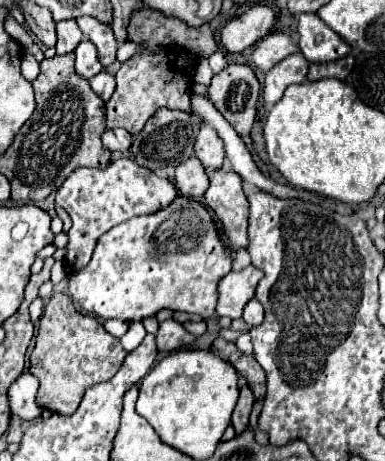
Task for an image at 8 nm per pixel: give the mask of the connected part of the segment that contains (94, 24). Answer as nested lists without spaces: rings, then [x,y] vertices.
[[[82,16],[76,22],[78,22],[80,30],[84,32],[84,36],[96,46],[98,60],[102,62],[102,66],[112,64],[116,60],[118,42],[114,38],[110,24],[102,24],[102,22],[98,22],[96,18],[90,18],[90,16]]]

